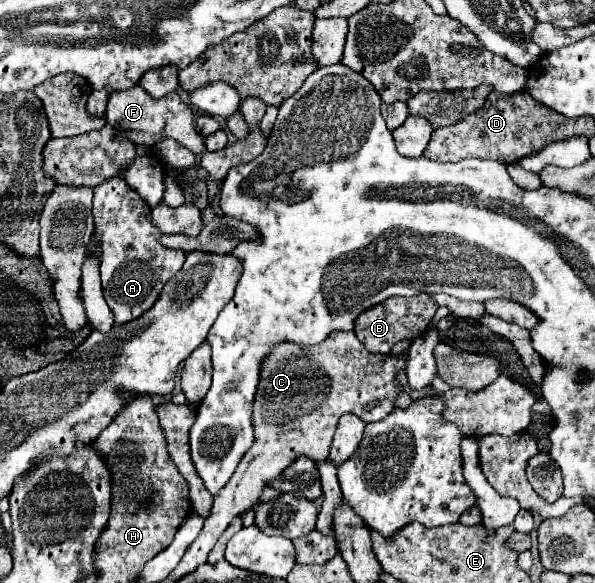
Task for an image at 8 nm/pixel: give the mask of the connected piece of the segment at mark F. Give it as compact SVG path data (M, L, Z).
M140 86L128 88L124 92L110 92L108 94L108 106L106 106L106 122L114 126L116 132L124 134L132 144L136 146L154 146L162 138L174 138L178 144L186 146L196 156L202 156L206 152L204 136L200 136L194 128L194 114L188 104L182 102L182 98L174 92L172 96L164 96L160 100L154 100L144 92Z

